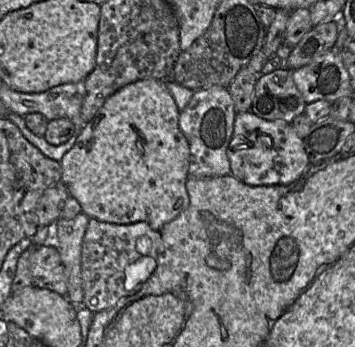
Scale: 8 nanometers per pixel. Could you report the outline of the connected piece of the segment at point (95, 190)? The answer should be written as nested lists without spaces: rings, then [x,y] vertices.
[[[143,79],[109,96],[95,117],[79,133],[74,146],[60,161],[61,182],[90,219],[114,224],[146,222],[154,230],[180,215],[189,205],[186,181],[189,173],[189,143],[179,128],[180,111],[165,79]]]

